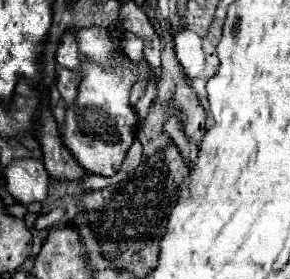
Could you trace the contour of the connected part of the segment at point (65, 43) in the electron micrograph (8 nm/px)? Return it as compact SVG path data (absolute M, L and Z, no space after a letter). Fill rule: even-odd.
M66 32L62 34L60 38L60 44L58 44L58 50L56 50L56 62L64 68L72 68L76 70L78 64L80 64L80 50L78 50L78 44L76 44L76 38L72 32Z

